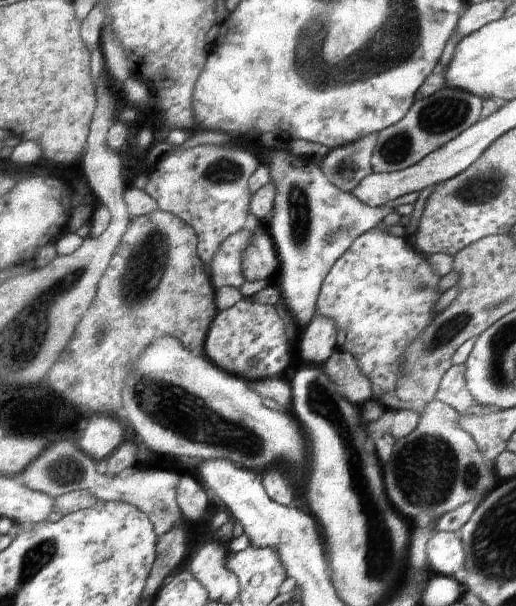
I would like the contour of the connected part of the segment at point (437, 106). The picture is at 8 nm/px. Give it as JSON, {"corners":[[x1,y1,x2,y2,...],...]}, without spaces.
{"corners":[[446,86,435,94,416,100,404,119,378,133,371,157,371,168,376,173,392,173,417,164,430,152,445,146,464,130,473,126,482,116,483,99]]}

